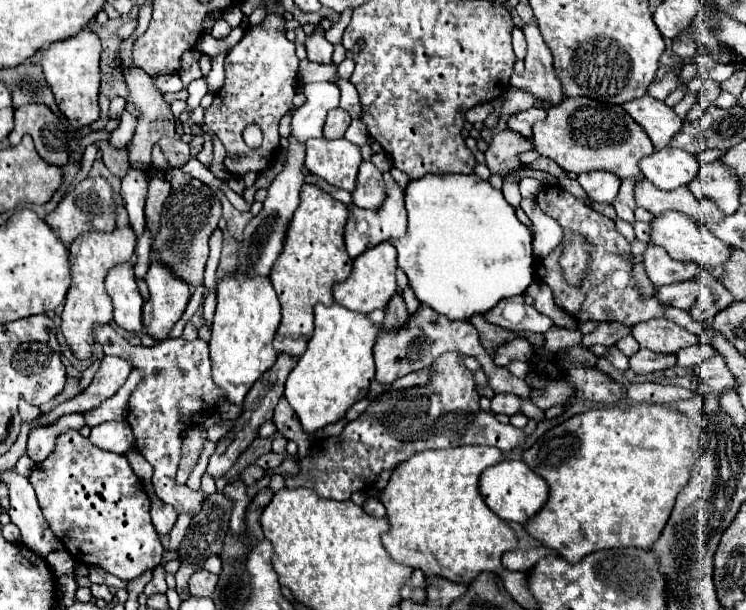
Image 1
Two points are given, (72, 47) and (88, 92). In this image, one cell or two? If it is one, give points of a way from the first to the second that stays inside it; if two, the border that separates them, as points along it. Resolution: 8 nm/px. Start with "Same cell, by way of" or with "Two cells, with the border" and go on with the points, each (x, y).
Same cell, by way of (87, 91)

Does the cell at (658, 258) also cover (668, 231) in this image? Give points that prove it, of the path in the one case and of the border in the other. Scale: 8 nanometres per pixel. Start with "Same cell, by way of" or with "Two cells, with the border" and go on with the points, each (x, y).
Two cells, with the border (649, 244), (663, 247), (670, 257), (680, 261), (693, 261), (701, 268)

